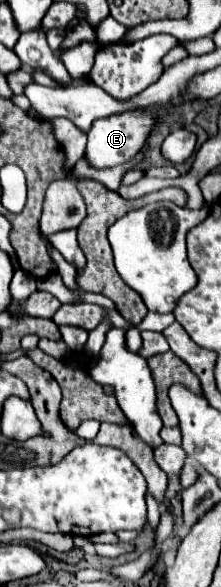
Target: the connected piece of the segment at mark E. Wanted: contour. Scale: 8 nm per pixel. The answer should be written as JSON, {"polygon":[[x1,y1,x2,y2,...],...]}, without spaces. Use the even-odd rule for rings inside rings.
{"polygon":[[155,107,149,111,125,111,119,115,103,117,93,123,89,131,89,141,85,149,85,159,93,169,109,169,115,167,117,163,125,163,127,159,133,159,137,151,143,147,147,133,151,131,153,123,157,123,165,115,165,109]]}

